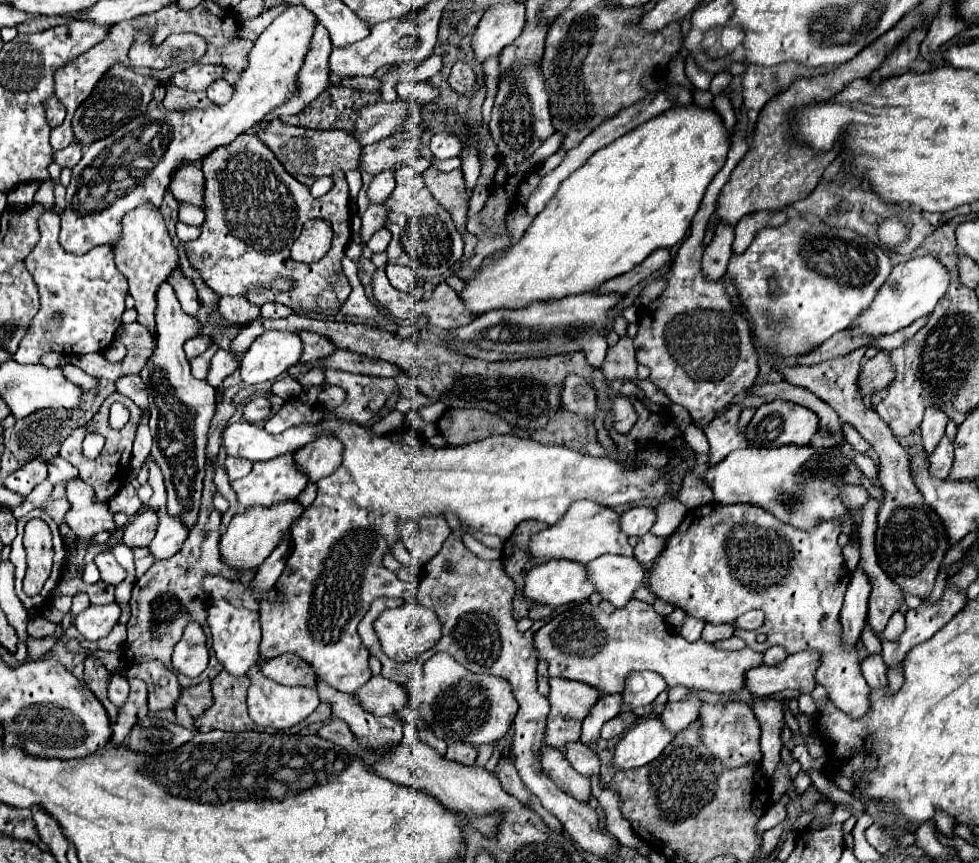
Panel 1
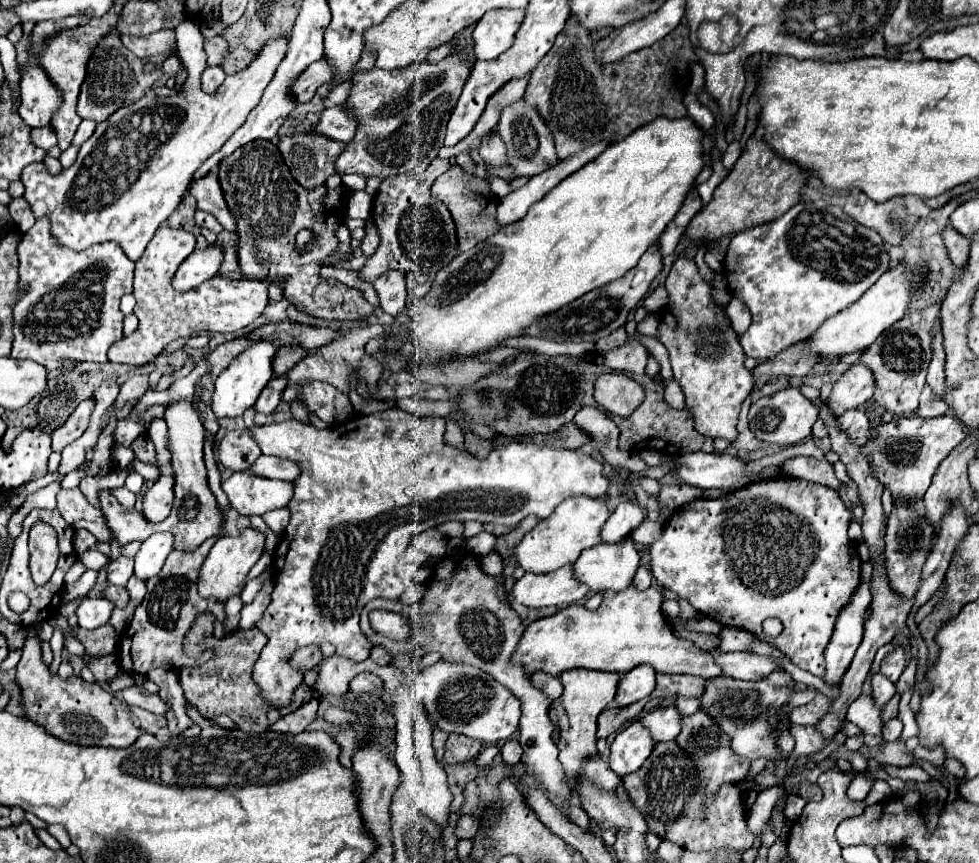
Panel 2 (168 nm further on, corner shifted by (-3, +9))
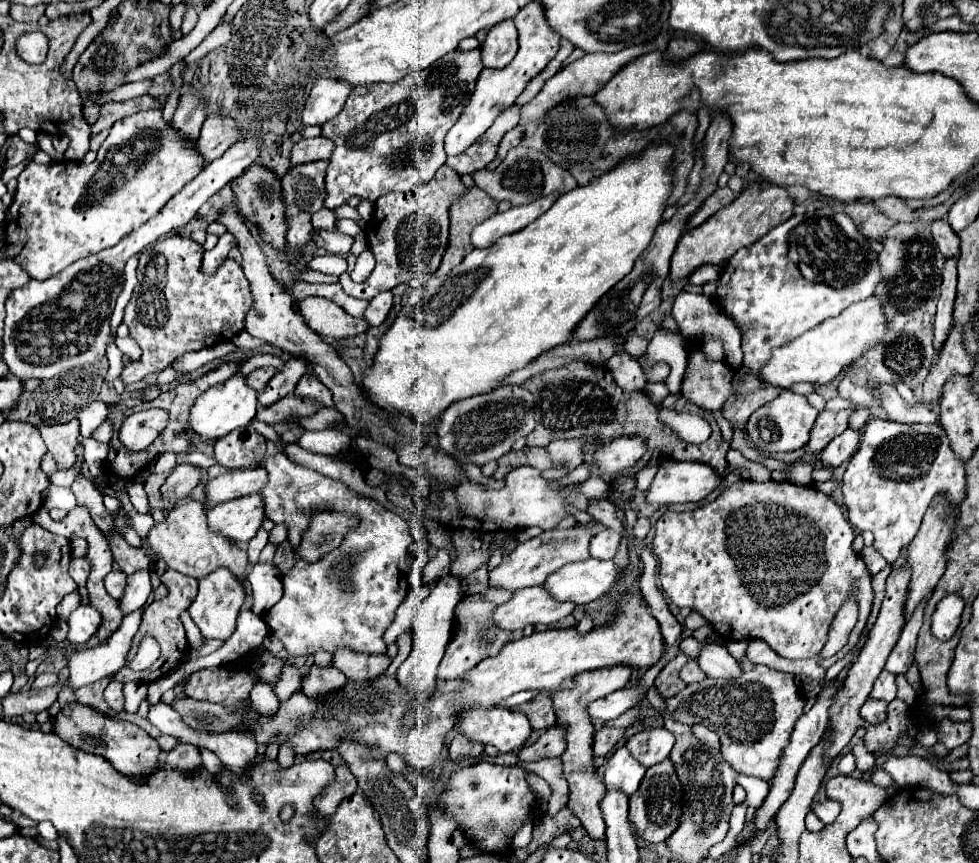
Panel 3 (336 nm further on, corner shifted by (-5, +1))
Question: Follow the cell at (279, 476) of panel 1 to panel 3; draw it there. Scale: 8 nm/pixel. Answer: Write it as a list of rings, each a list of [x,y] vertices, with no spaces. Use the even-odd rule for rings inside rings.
[[[246,495],[214,505],[208,511],[210,529],[236,541],[238,545],[248,543],[266,519],[262,495]]]

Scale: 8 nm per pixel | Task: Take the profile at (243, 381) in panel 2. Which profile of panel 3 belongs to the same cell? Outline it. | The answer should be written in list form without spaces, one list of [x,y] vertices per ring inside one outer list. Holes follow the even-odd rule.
[[[238,373],[226,379],[224,383],[210,387],[196,399],[190,415],[190,427],[194,433],[200,435],[200,439],[220,439],[230,431],[248,425],[256,415],[256,403],[258,403],[258,391],[248,385],[248,377],[244,373]]]

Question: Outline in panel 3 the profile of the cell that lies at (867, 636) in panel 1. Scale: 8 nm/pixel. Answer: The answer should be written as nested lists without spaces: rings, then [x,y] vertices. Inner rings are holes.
[[[930,595],[920,601],[920,605],[914,609],[912,617],[910,617],[908,623],[904,625],[900,639],[898,639],[898,643],[894,645],[894,649],[892,649],[892,653],[890,653],[890,657],[888,657],[888,661],[886,661],[886,671],[896,673],[896,675],[908,671],[908,667],[910,667],[910,663],[912,663],[912,659],[914,659],[916,639],[918,639],[918,631],[920,631],[920,627],[922,627],[922,615],[924,615],[924,607],[926,607],[928,599],[930,599]]]

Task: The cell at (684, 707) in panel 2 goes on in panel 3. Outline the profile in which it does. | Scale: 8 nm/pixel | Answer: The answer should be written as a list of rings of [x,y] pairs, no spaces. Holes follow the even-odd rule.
[[[692,725],[692,731],[694,731],[694,735],[696,735],[700,741],[704,741],[704,743],[710,743],[710,745],[714,745],[714,747],[720,747],[718,735],[716,735],[714,731],[706,729],[704,725]]]

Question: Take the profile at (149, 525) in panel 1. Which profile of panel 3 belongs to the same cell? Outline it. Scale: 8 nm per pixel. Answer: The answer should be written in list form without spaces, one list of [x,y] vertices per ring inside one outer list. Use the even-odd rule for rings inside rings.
[[[176,465],[168,475],[166,483],[160,487],[160,495],[166,507],[176,505],[176,501],[184,501],[190,491],[200,483],[202,473],[192,465]]]

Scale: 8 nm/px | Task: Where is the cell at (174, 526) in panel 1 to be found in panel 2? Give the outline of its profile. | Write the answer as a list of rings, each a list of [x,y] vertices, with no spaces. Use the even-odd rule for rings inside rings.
[[[170,533],[150,535],[134,557],[134,577],[140,581],[154,577],[162,569],[164,559],[172,551],[172,545],[174,545],[174,537]]]

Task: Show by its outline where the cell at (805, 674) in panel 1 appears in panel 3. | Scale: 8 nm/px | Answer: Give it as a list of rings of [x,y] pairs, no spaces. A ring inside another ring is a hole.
[[[708,645],[698,655],[698,665],[708,677],[736,679],[742,675],[740,663],[728,653],[724,645]]]

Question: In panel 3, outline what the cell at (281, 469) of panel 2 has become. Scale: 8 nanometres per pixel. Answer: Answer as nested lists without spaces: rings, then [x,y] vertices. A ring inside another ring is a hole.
[[[264,467],[228,471],[216,479],[210,479],[206,485],[206,505],[216,505],[220,501],[238,499],[244,495],[260,493],[268,483],[268,471]]]

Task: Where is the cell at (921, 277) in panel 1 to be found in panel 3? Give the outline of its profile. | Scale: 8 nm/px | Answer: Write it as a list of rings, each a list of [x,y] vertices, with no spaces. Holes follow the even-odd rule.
[[[868,297],[856,305],[850,305],[844,313],[840,313],[834,319],[822,321],[804,337],[776,349],[772,353],[772,361],[760,371],[762,381],[768,385],[778,385],[782,389],[788,389],[794,383],[808,381],[808,383],[830,383],[838,377],[840,369],[852,365],[858,361],[868,349],[872,349],[878,341],[882,341],[886,333],[886,315],[882,309],[882,301],[878,297]]]

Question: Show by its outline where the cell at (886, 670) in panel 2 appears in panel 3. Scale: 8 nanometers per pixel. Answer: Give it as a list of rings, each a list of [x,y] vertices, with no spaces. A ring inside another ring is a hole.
[[[882,671],[880,677],[874,683],[874,689],[872,689],[870,697],[892,701],[896,697],[896,691],[898,691],[898,687],[896,687],[896,675],[888,673],[888,671]]]

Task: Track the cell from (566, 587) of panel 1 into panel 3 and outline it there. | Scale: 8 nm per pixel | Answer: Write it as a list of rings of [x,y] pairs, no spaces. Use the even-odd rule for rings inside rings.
[[[544,585],[526,587],[518,589],[508,603],[498,605],[492,621],[510,633],[520,633],[526,625],[554,625],[562,617],[570,615],[574,607],[576,605],[570,601],[554,599]]]

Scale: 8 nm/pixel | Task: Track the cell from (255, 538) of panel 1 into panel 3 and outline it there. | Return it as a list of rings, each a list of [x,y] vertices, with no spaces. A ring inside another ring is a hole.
[[[218,567],[206,577],[198,579],[198,595],[192,601],[188,613],[192,621],[200,627],[204,639],[228,639],[236,629],[236,617],[240,613],[240,607],[244,605],[246,589],[242,581],[232,577],[232,571],[226,567]]]

